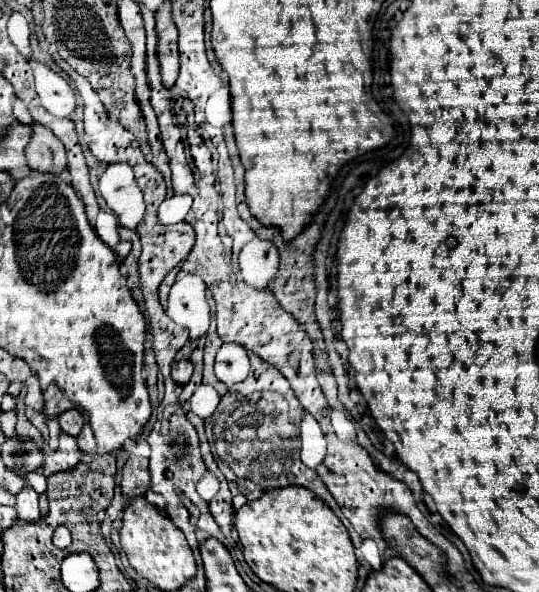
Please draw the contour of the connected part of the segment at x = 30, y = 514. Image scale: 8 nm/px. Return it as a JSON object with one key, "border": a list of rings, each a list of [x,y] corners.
{"border":[[[24,488],[16,496],[16,512],[20,520],[26,522],[36,522],[40,520],[40,510],[38,510],[38,494],[32,488]]]}

